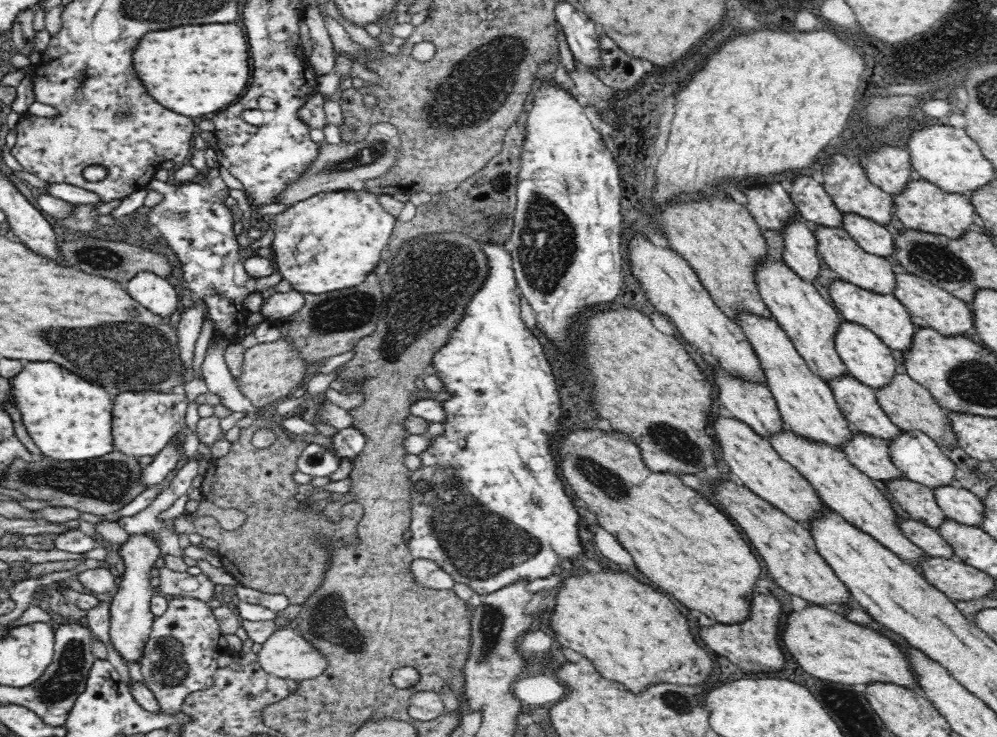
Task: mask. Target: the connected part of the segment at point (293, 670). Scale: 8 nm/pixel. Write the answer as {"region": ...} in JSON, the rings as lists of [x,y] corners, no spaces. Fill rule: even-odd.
{"region":[[[287,626],[278,629],[262,643],[262,648],[257,653],[257,661],[262,670],[271,675],[298,682],[318,678],[328,666],[327,658],[313,644],[310,644],[300,632]]]}

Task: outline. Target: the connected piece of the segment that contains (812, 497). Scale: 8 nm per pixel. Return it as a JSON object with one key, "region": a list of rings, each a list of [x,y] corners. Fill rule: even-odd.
{"region":[[[734,417],[714,418],[712,428],[722,451],[722,460],[725,460],[730,466],[729,470],[742,480],[743,487],[750,489],[755,495],[780,509],[790,518],[804,524],[806,528],[814,517],[823,513],[826,504],[818,496],[814,487],[798,472],[797,468],[794,468],[794,465],[782,459],[766,437],[760,436],[750,426]]]}

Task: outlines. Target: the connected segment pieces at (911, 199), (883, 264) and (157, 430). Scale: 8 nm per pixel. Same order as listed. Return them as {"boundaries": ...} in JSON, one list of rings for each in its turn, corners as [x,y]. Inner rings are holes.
{"boundaries":[[[[910,179],[898,196],[893,198],[896,217],[902,221],[906,229],[920,230],[927,234],[958,240],[964,232],[969,231],[970,225],[981,223],[968,196],[943,191],[942,188],[924,179]]],[[[818,225],[813,236],[818,241],[817,251],[819,256],[832,271],[838,274],[840,279],[881,295],[893,294],[896,274],[892,271],[892,266],[886,258],[866,252],[844,230]]],[[[183,391],[121,392],[118,398],[114,398],[114,414],[112,414],[114,450],[136,457],[157,455],[184,427],[187,406],[188,397]]]]}

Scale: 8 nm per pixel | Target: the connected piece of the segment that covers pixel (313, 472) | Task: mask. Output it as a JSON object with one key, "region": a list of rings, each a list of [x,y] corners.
{"region":[[[308,443],[296,459],[297,470],[312,477],[329,477],[338,470],[341,459],[322,446]]]}

